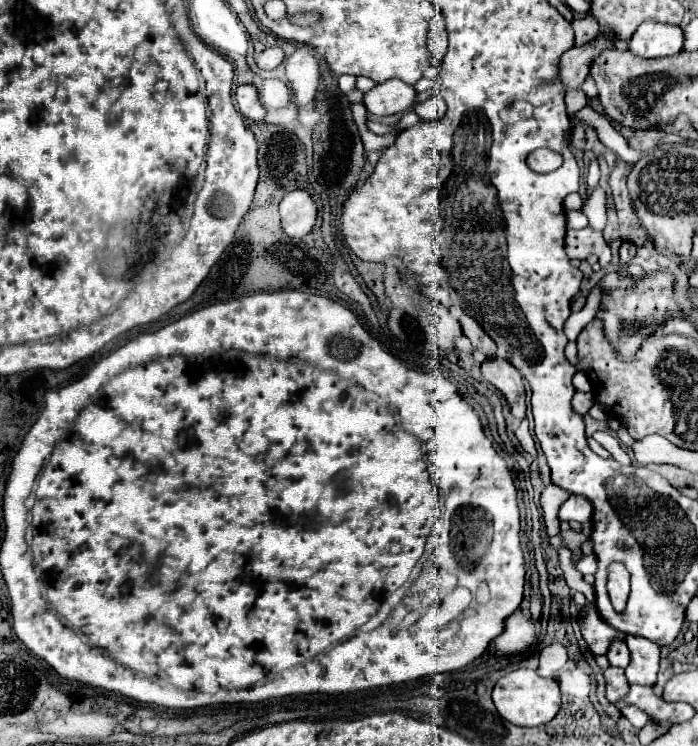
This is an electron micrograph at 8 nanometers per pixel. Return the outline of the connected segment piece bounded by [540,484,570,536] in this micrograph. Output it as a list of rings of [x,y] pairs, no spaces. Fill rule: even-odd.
[[[550,484],[544,488],[542,498],[540,498],[540,508],[542,508],[542,516],[546,522],[546,532],[548,536],[556,536],[560,532],[560,520],[558,520],[558,510],[562,506],[562,502],[568,498],[570,494],[564,492],[562,488]]]

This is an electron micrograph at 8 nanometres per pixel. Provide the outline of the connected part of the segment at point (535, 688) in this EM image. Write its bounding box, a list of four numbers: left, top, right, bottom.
[492,668,560,726]

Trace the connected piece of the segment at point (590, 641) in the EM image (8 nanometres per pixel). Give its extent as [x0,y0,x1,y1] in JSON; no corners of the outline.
[578,604,626,654]

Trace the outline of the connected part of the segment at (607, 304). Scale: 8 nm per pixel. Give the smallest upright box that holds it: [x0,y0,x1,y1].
[598,272,682,360]

